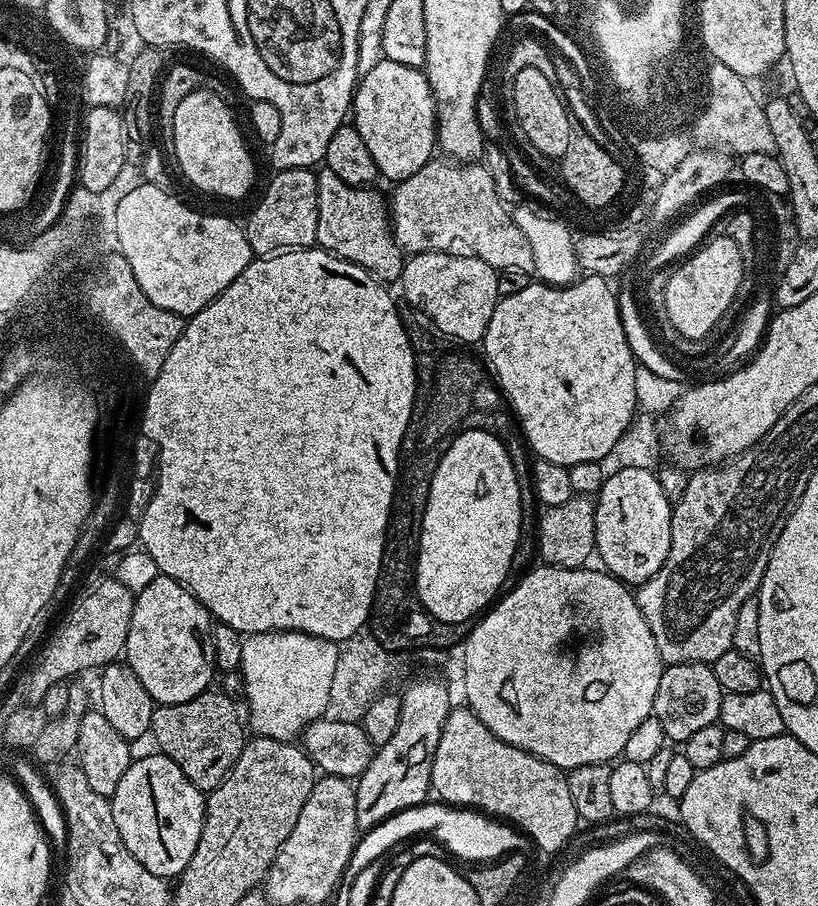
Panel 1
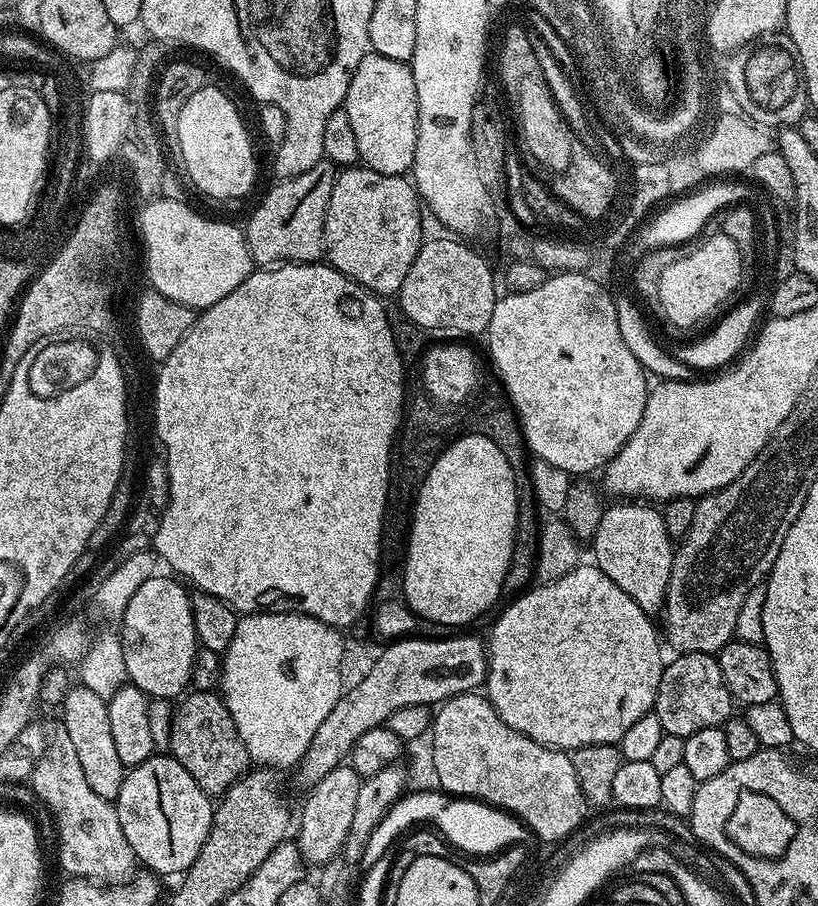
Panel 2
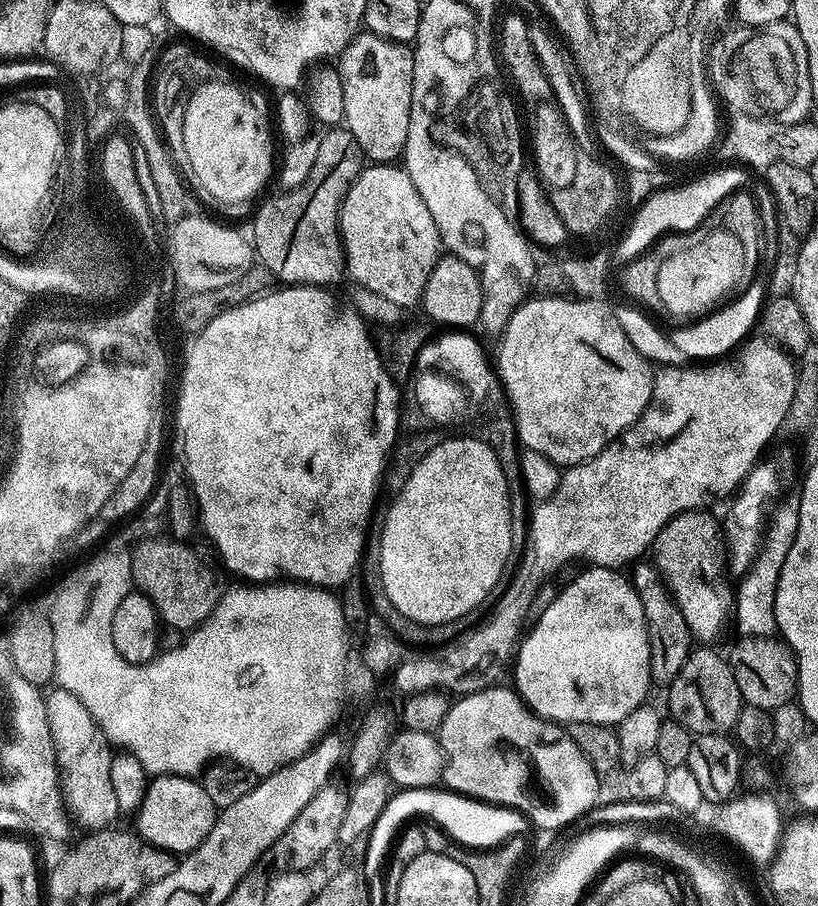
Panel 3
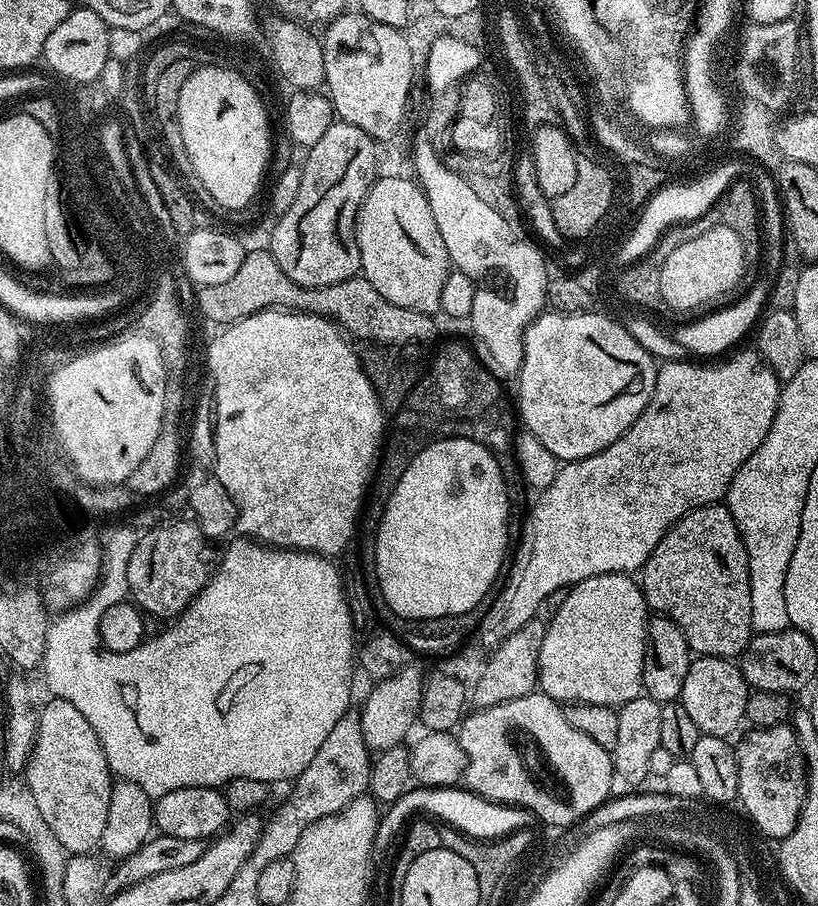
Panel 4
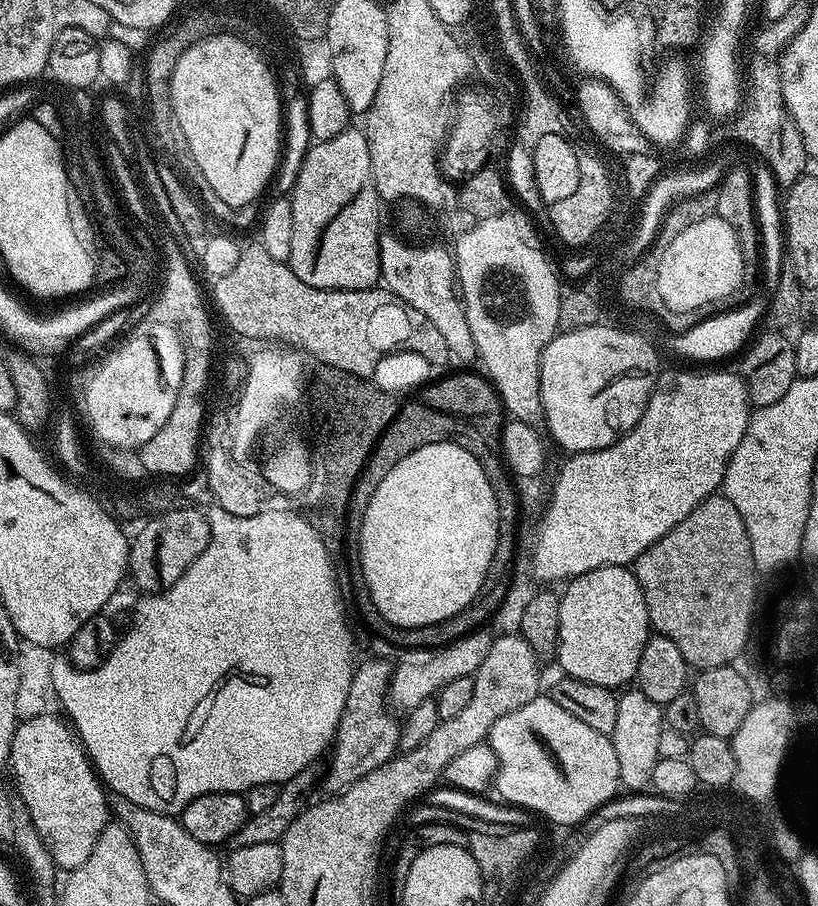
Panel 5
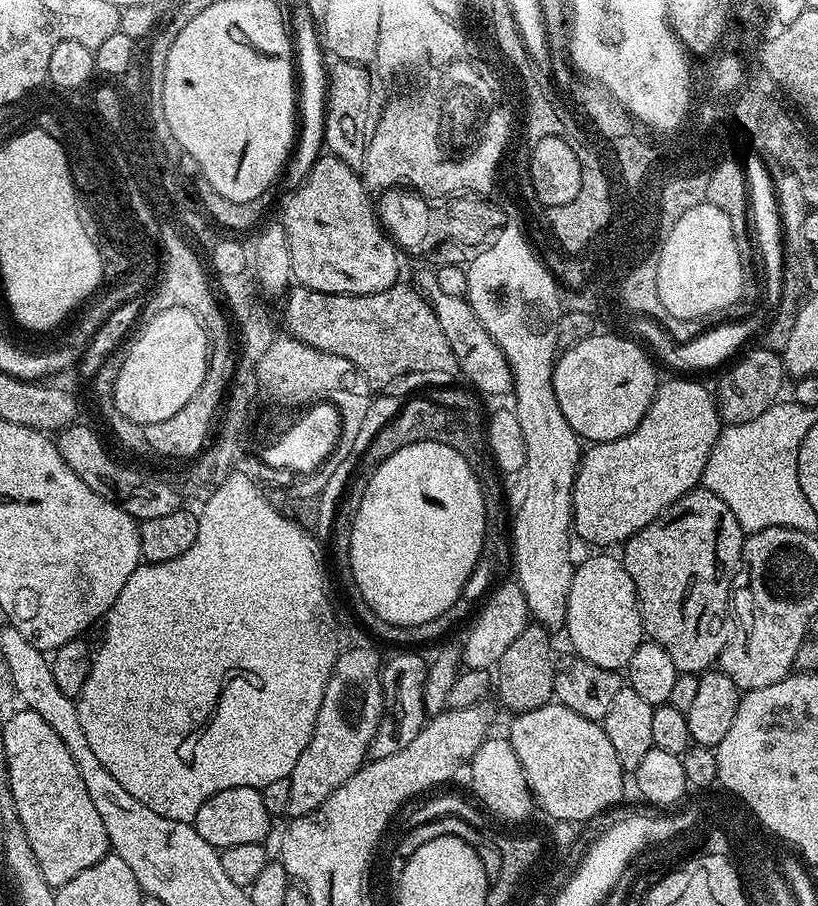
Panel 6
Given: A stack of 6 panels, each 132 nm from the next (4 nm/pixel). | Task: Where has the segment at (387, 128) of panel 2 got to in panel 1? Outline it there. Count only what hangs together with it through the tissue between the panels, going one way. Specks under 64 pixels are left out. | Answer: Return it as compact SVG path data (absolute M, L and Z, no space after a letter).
M380 60L370 74L359 77L350 112L381 177L391 182L405 180L410 174L418 174L418 170L433 159L438 148L436 103L428 77L421 69L402 66L402 62Z

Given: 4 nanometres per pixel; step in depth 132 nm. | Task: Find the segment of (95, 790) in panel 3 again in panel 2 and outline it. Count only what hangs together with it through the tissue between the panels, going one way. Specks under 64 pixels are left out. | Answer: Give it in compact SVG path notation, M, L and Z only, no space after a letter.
M72 686L63 700L62 710L64 728L68 731L69 742L72 743L71 755L78 762L82 762L82 774L86 774L90 790L94 790L94 794L102 798L115 801L116 795L122 790L126 769L118 758L118 749L114 747L114 738L110 734L107 699L94 694L94 690L89 688Z

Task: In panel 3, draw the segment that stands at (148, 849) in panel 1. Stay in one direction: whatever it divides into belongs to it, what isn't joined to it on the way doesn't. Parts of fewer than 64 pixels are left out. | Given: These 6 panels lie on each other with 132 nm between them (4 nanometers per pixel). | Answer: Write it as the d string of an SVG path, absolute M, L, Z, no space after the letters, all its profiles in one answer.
M157 776L148 781L146 794L134 813L134 828L145 844L152 844L163 852L187 854L210 834L217 815L218 809L210 802L203 783L187 776Z

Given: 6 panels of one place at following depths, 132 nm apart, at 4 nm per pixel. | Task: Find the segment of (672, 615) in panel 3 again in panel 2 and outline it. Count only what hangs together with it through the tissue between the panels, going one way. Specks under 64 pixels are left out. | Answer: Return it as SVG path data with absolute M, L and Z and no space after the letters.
M628 498L623 502L612 502L604 508L596 536L590 541L596 557L594 563L614 582L642 606L647 616L656 618L664 611L664 599L670 582L674 539L667 532L666 522L659 507L648 502L637 502Z

